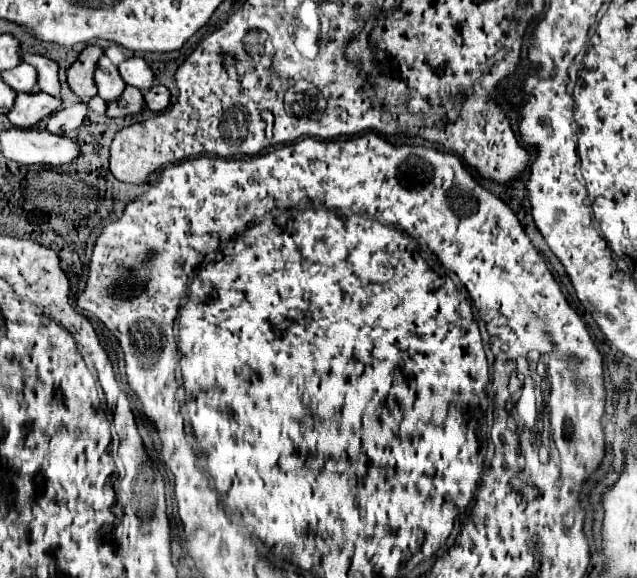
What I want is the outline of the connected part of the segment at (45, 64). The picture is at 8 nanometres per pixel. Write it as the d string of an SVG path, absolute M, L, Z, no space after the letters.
M20 53L20 59L32 67L36 67L38 73L38 89L48 93L48 95L58 95L60 93L60 83L58 83L58 65L52 59L46 59L42 55L34 53Z

